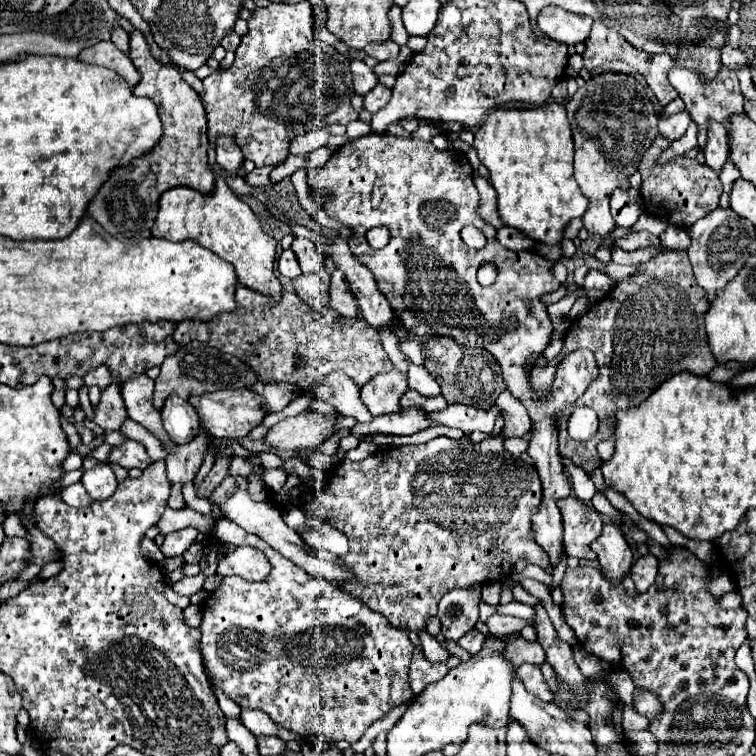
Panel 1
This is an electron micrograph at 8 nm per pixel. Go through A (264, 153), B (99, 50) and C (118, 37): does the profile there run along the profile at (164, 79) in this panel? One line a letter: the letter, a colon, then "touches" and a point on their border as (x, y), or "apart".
A: touches (206, 117)
B: touches (137, 70)
C: touches (129, 45)

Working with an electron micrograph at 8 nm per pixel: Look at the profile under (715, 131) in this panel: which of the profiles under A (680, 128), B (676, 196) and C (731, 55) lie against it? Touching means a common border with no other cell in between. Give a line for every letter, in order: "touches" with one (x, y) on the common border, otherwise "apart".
A: apart
B: touches (711, 168)
C: apart

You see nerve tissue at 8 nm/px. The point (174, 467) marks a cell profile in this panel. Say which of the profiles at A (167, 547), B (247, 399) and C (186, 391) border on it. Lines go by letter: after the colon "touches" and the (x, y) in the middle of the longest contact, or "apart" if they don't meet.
A: apart
B: touches (206, 432)
C: apart

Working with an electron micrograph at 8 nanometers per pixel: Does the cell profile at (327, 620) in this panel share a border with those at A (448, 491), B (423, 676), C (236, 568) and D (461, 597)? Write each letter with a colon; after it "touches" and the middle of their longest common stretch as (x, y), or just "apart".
A: touches (372, 609)
B: touches (408, 674)
C: touches (250, 580)
D: apart

